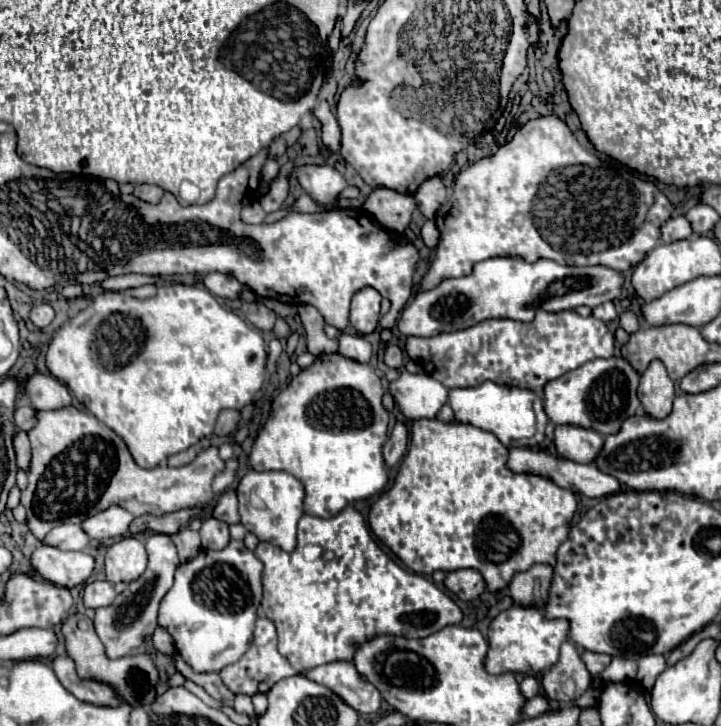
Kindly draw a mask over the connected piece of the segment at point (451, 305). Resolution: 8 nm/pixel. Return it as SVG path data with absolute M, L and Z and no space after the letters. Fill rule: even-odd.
M488 258L484 262L478 262L470 276L462 278L446 278L432 290L420 290L414 294L414 298L408 300L406 308L402 310L398 318L398 330L404 336L436 336L442 332L454 332L454 330L466 330L476 326L482 320L488 318L510 318L520 322L530 322L538 310L544 312L564 312L574 310L578 306L598 306L604 302L618 300L622 294L624 276L618 270L606 268L606 266L566 266L552 260L540 258L538 262L526 262L524 258Z

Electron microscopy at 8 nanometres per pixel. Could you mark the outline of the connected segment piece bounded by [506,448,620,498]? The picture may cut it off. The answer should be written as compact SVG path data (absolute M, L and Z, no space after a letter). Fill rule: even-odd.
M514 448L514 450L510 450L506 466L508 466L510 472L516 472L516 474L534 474L534 476L540 476L540 478L548 478L556 486L568 488L572 492L580 492L580 494L584 494L588 498L600 498L600 496L608 496L608 494L620 490L620 482L614 476L604 474L602 470L598 470L594 464L578 464L578 462L560 458L560 456L546 454L542 450Z

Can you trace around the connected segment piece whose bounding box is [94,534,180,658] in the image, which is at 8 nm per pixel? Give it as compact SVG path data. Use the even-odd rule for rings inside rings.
M152 534L146 540L146 552L148 552L148 566L140 578L128 584L130 596L124 596L124 602L122 602L122 596L118 596L112 606L96 610L94 628L106 648L108 658L122 658L132 654L142 644L142 640L154 632L154 628L158 626L156 622L158 606L164 594L174 584L174 570L178 568L180 562L178 562L178 554L176 554L176 546L172 538L166 534Z

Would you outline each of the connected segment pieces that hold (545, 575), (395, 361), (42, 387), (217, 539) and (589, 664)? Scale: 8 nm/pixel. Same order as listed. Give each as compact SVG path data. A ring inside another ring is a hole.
M534 564L524 572L516 572L508 584L508 594L514 600L514 606L544 606L550 578L552 566L548 564Z
M387 345L384 351L384 363L398 372L405 361L405 352L398 346Z
M32 374L26 378L24 396L36 410L58 410L72 402L68 388L54 376L44 374Z
M206 516L200 528L202 548L206 550L222 550L230 542L230 526L214 516Z
M584 650L584 652L582 652L582 660L584 660L588 672L590 672L592 676L598 676L598 674L600 674L608 664L610 664L612 658L606 656L606 654L594 654L594 652Z

